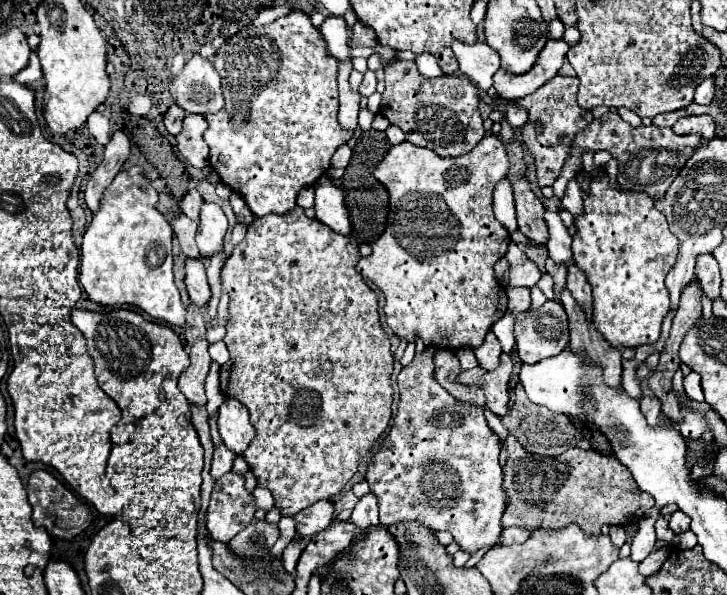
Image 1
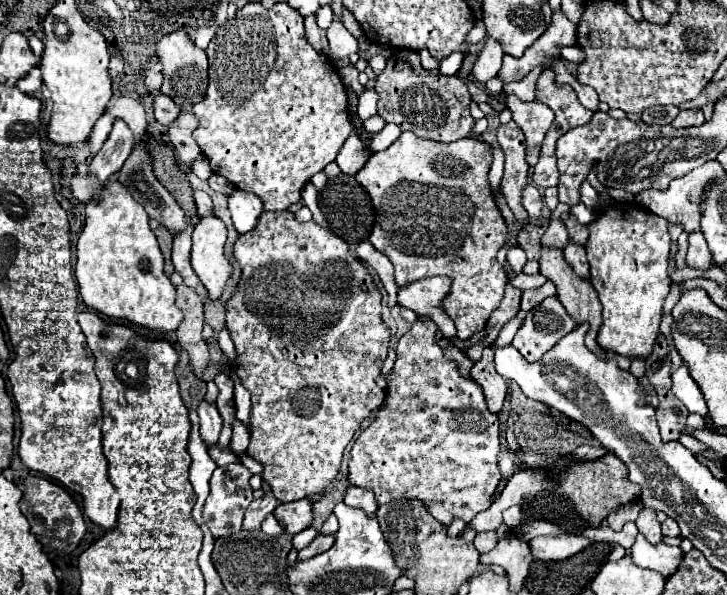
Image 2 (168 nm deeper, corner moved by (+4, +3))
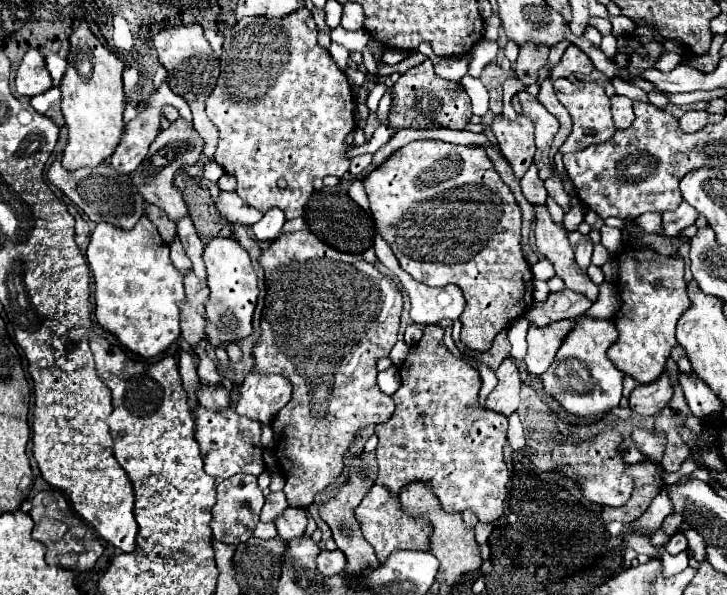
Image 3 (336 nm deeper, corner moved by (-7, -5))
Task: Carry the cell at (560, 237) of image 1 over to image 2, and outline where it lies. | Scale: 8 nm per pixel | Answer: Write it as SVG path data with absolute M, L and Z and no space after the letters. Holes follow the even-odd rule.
M526 185L526 189L524 189L524 209L528 211L528 215L534 217L534 219L542 217L542 207L544 207L544 203L542 203L538 189L534 185Z

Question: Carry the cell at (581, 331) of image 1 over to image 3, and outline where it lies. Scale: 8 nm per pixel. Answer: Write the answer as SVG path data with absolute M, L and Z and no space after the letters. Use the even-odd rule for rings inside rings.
M547 207L535 209L535 239L537 239L537 249L541 251L543 257L547 257L555 265L555 273L565 281L565 287L587 295L587 299L591 301L597 301L599 297L597 285L575 263L567 231L551 219Z

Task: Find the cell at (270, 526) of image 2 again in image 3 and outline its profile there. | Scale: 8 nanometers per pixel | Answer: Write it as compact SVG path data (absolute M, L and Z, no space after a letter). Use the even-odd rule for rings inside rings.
M259 521L253 535L255 535L255 537L261 537L261 539L277 539L277 529L275 529L273 523L263 523L263 521Z

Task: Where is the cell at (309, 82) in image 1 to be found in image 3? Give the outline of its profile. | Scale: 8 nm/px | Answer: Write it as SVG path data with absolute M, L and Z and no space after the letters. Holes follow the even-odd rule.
M297 9L289 15L285 15L283 19L267 19L267 17L245 17L245 19L239 19L231 31L225 35L225 41L223 41L223 49L251 49L255 53L221 53L221 75L219 75L219 81L215 85L215 89L211 91L211 95L207 97L207 115L209 119L217 125L219 129L219 145L217 145L217 153L215 153L215 161L229 173L229 175L235 175L237 179L237 193L241 199L247 199L249 205L253 205L255 209L259 211L269 211L273 207L281 209L285 213L287 219L295 219L295 217L301 217L303 211L305 211L305 205L311 197L311 191L313 191L313 179L315 177L327 177L327 175L333 175L333 177L343 177L349 169L349 159L345 159L345 153L349 151L349 147L345 145L345 137L353 131L355 127L355 119L353 119L353 111L355 111L355 101L353 101L353 93L351 93L351 87L349 87L349 81L345 77L345 73L335 65L335 61L331 59L329 51L319 47L317 43L317 25L313 21L313 15L309 9ZM295 39L295 41L293 41ZM279 181L287 181L287 187L281 189L277 183Z

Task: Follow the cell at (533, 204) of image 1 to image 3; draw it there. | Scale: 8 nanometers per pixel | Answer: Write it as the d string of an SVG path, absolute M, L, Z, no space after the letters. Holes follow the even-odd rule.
M497 115L491 123L491 131L497 137L497 145L503 157L511 163L515 177L521 179L529 169L535 153L531 119L519 115L515 121L509 121L505 115Z

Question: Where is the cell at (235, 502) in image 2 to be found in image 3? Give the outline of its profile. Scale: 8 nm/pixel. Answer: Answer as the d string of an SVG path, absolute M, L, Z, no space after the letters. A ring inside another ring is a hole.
M235 475L231 479L221 481L217 485L217 503L211 511L213 513L213 519L211 519L213 539L227 543L227 545L245 543L253 535L255 525L259 523L259 511L261 511L263 503L265 503L265 499L257 485L255 475Z

